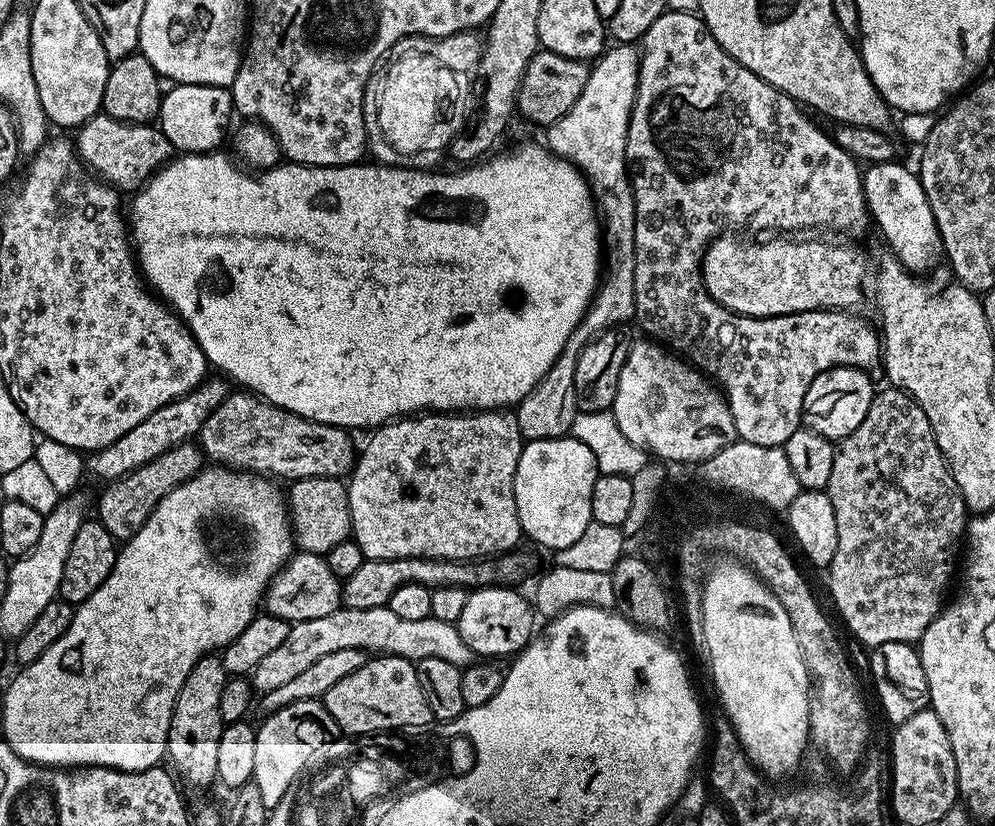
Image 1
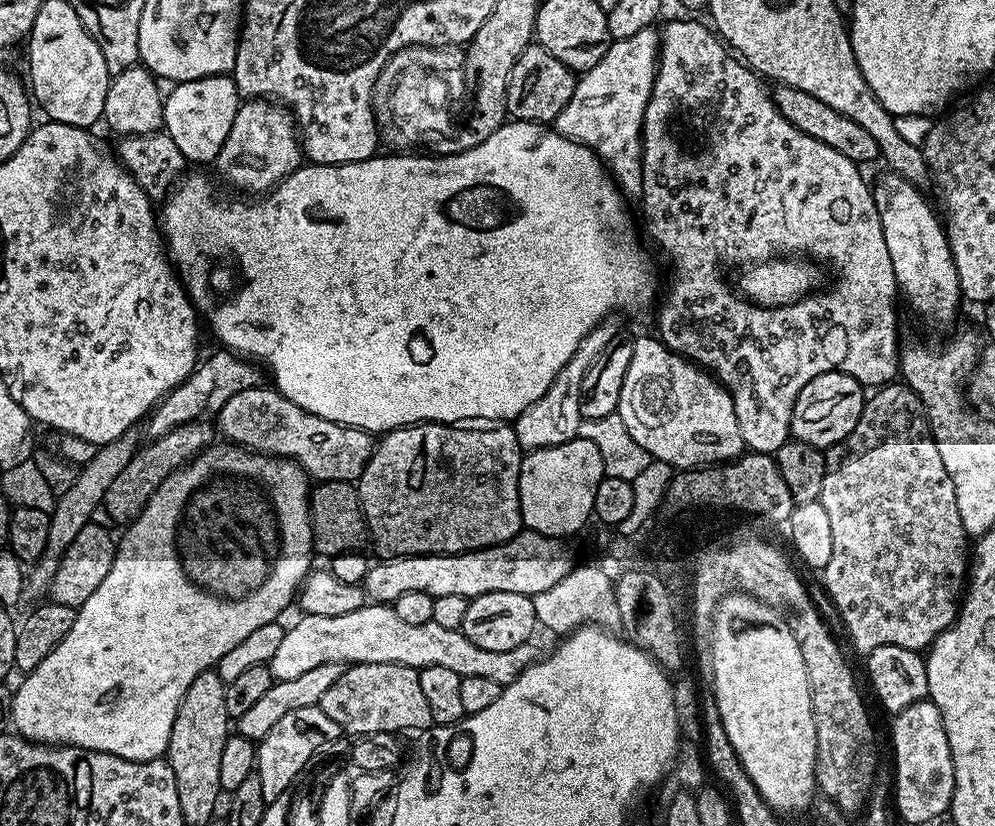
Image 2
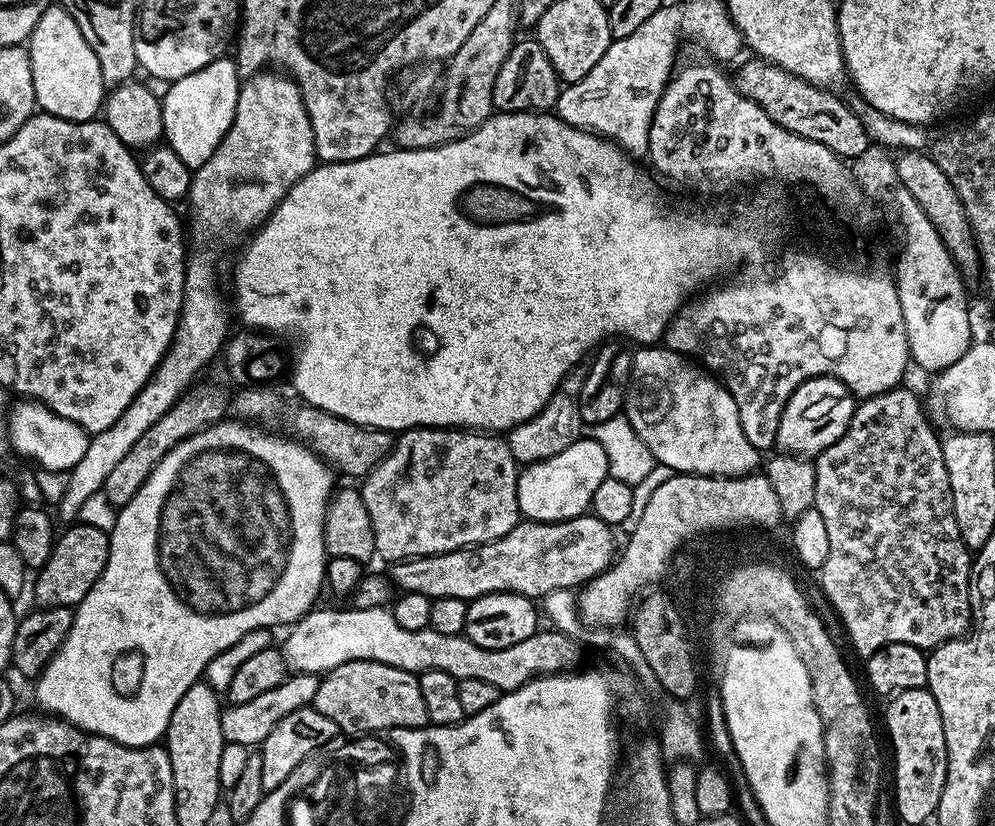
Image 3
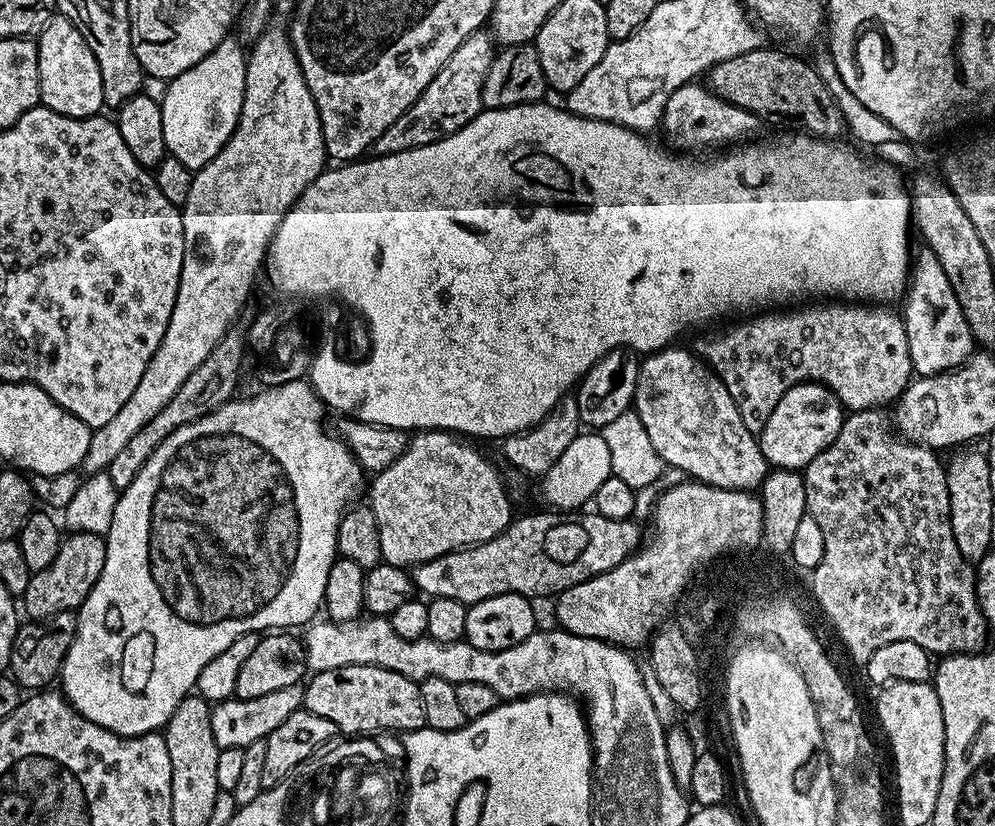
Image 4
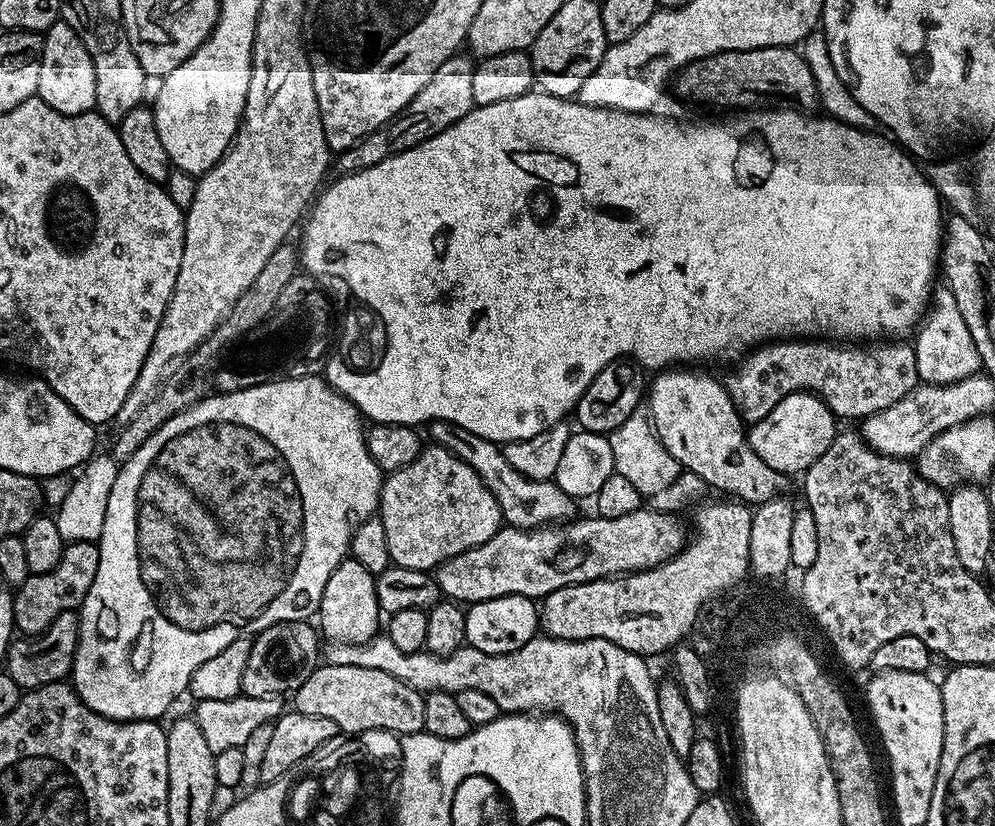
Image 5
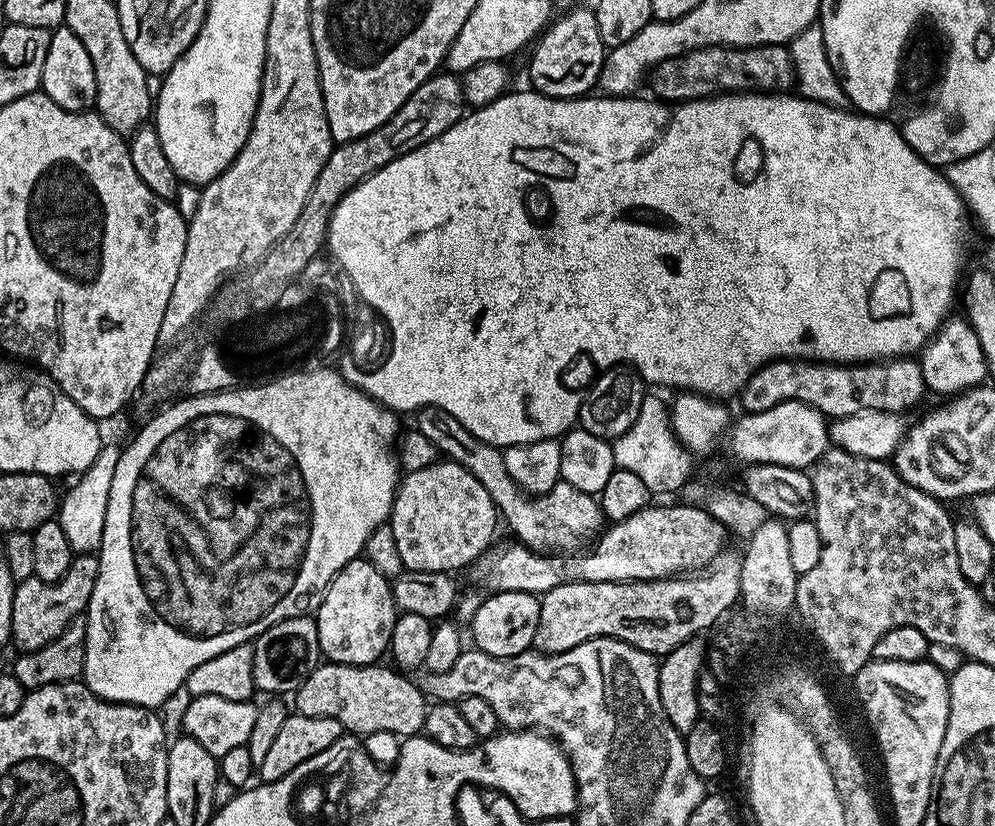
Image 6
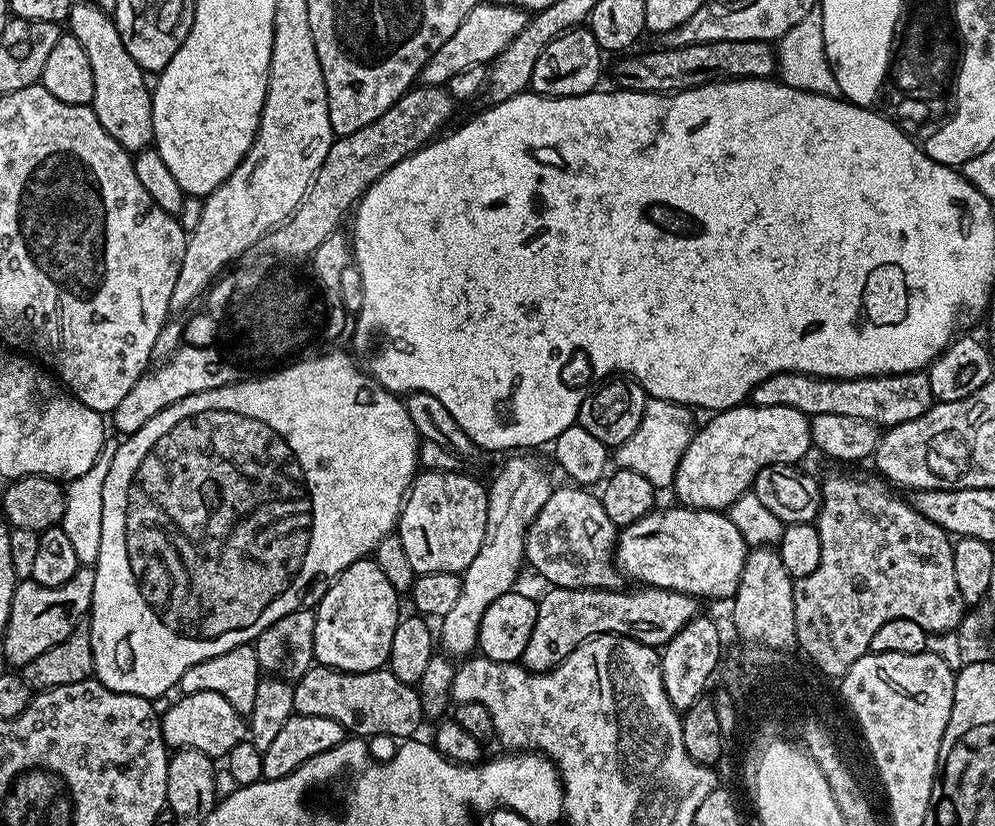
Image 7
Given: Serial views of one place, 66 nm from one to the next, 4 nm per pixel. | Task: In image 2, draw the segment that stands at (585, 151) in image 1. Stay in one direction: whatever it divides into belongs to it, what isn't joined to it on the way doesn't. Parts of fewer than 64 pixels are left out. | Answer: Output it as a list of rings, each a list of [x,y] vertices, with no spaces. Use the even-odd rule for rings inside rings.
[[[655,27],[638,30],[630,38],[612,40],[598,66],[583,73],[576,81],[570,102],[554,121],[557,132],[574,142],[584,144],[600,158],[625,197],[639,197],[642,192],[640,131],[644,125],[646,102],[656,77],[660,37]],[[616,314],[605,316],[601,324],[594,326],[594,330],[590,330],[590,334],[582,338],[570,362],[566,362],[566,366],[558,370],[558,378],[554,378],[550,390],[546,390],[546,394],[542,394],[542,398],[538,398],[534,406],[522,410],[522,414],[516,417],[514,421],[516,437],[525,453],[537,452],[550,446],[562,446],[562,442],[577,439],[578,426],[582,419],[580,414],[582,378],[586,378],[586,370],[590,370],[594,358],[598,358],[598,354],[602,354],[602,350],[606,350],[606,346],[610,346],[610,342],[621,335],[620,318]]]

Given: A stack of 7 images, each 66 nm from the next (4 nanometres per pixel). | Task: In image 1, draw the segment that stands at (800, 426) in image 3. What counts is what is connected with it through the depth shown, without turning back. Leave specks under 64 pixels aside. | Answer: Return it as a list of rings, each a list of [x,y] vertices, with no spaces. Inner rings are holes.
[[[831,368],[828,372],[818,374],[814,382],[810,382],[810,390],[806,390],[803,427],[817,432],[833,442],[844,440],[851,432],[862,426],[862,418],[872,405],[874,387],[869,373],[862,368]]]

